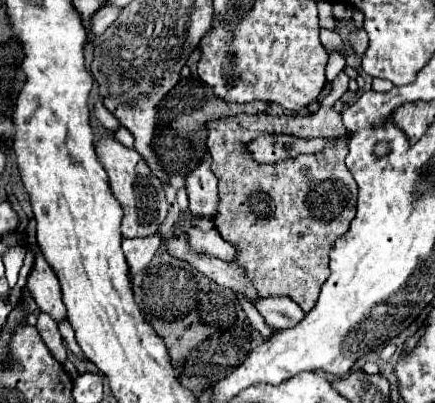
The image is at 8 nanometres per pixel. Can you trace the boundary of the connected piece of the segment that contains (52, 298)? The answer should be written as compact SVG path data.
M31 219L27 225L27 243L35 251L35 265L27 279L27 289L33 295L37 307L41 313L51 315L57 323L61 323L67 317L67 309L61 299L61 287L57 281L57 275L49 267L49 263L43 259L41 251L35 245L35 221Z

